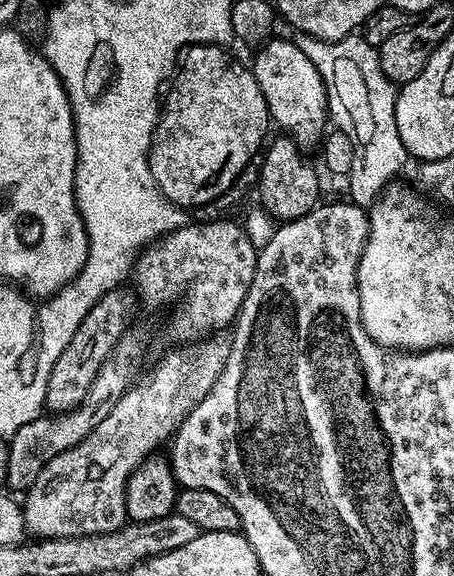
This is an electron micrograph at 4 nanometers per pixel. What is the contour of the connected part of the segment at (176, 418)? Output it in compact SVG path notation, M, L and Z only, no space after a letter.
M199 339L174 347L178 349L172 350L146 378L143 376L127 389L96 431L46 464L24 493L22 518L26 521L27 534L38 539L90 537L93 533L111 533L127 524L128 479L161 441L166 443L173 438L194 405L220 379L230 343L226 339L210 340L214 339Z

